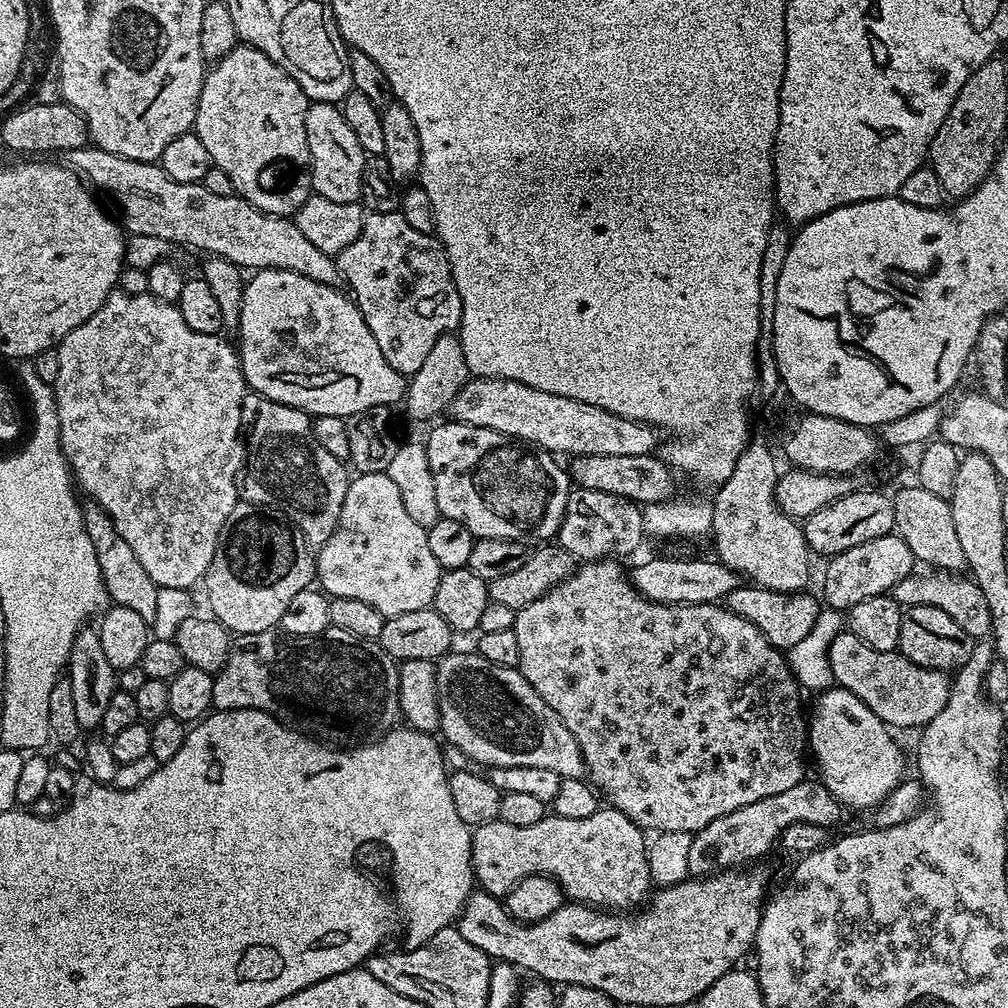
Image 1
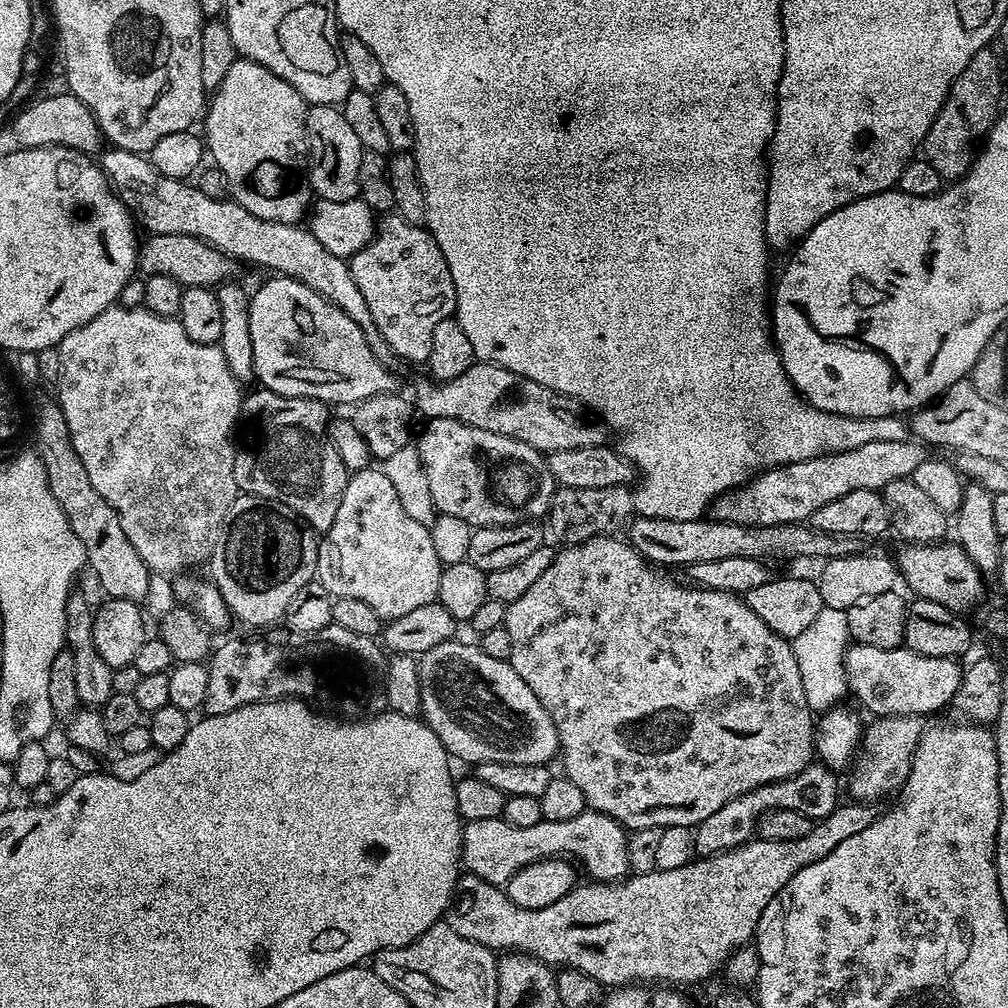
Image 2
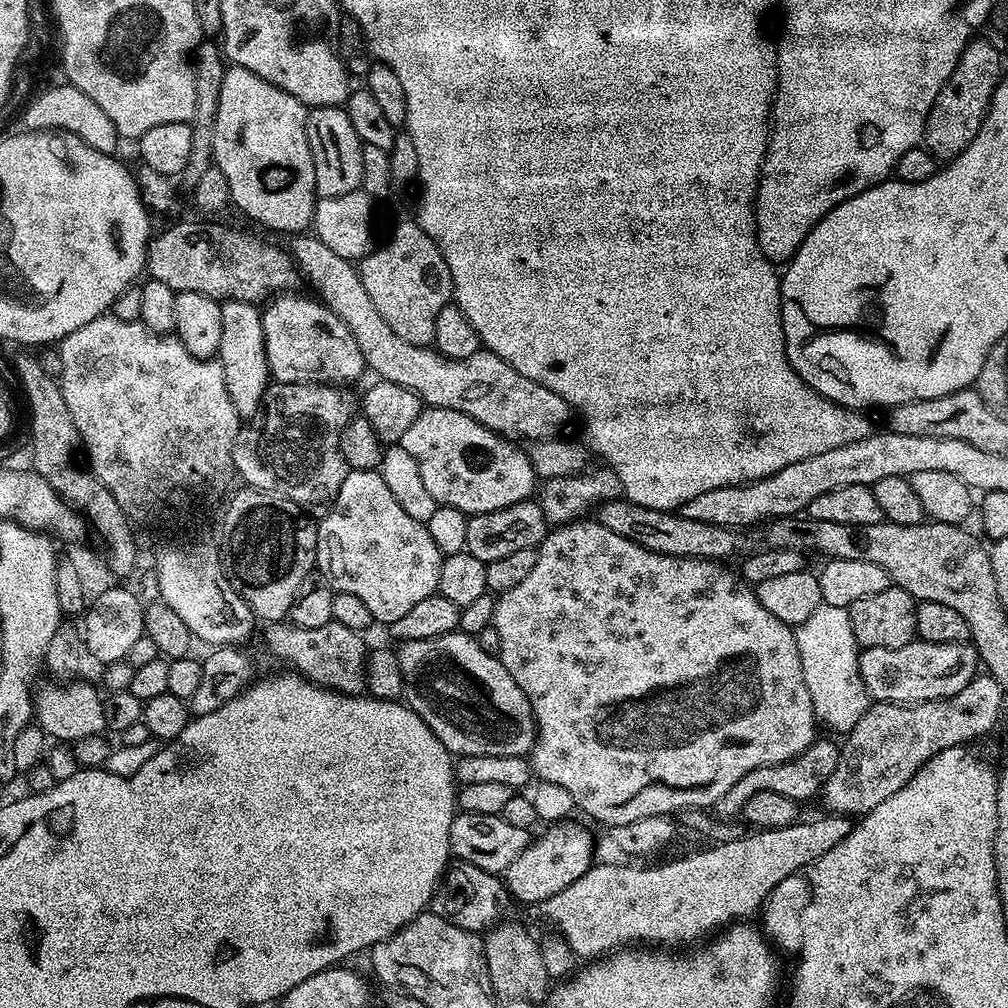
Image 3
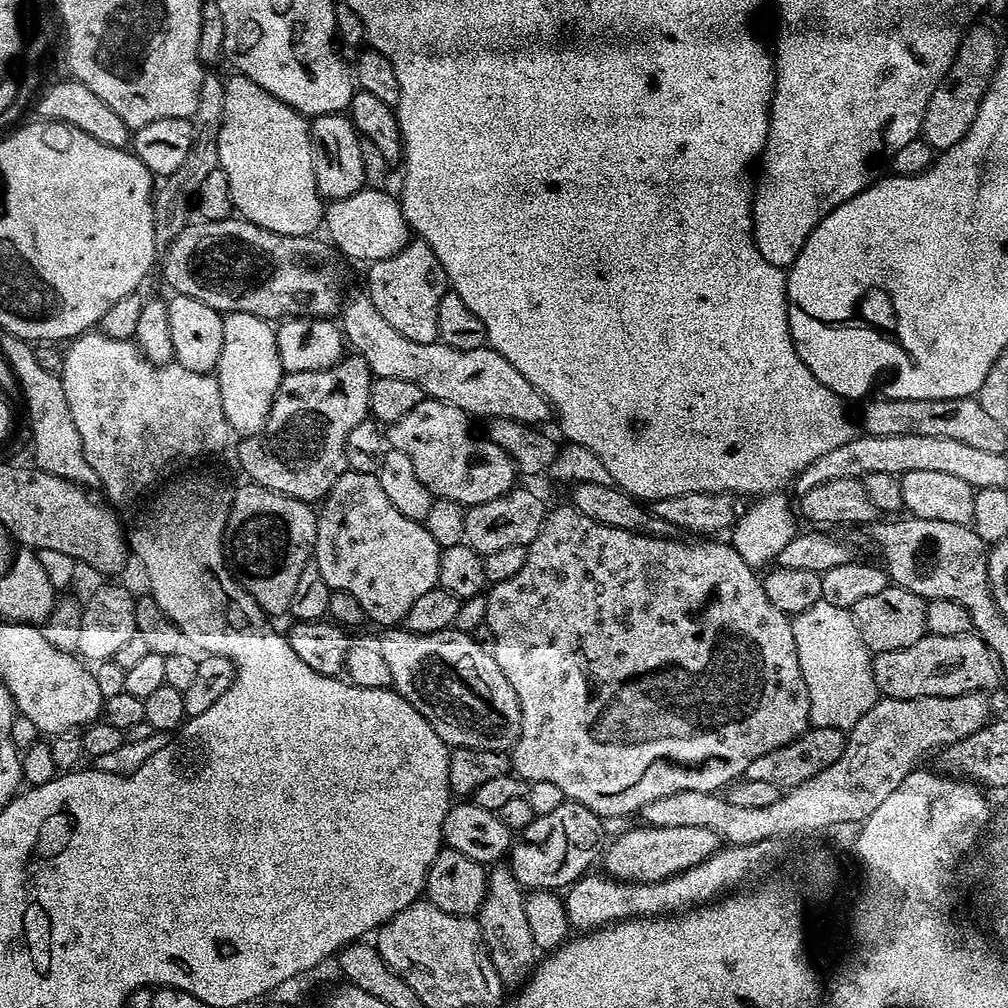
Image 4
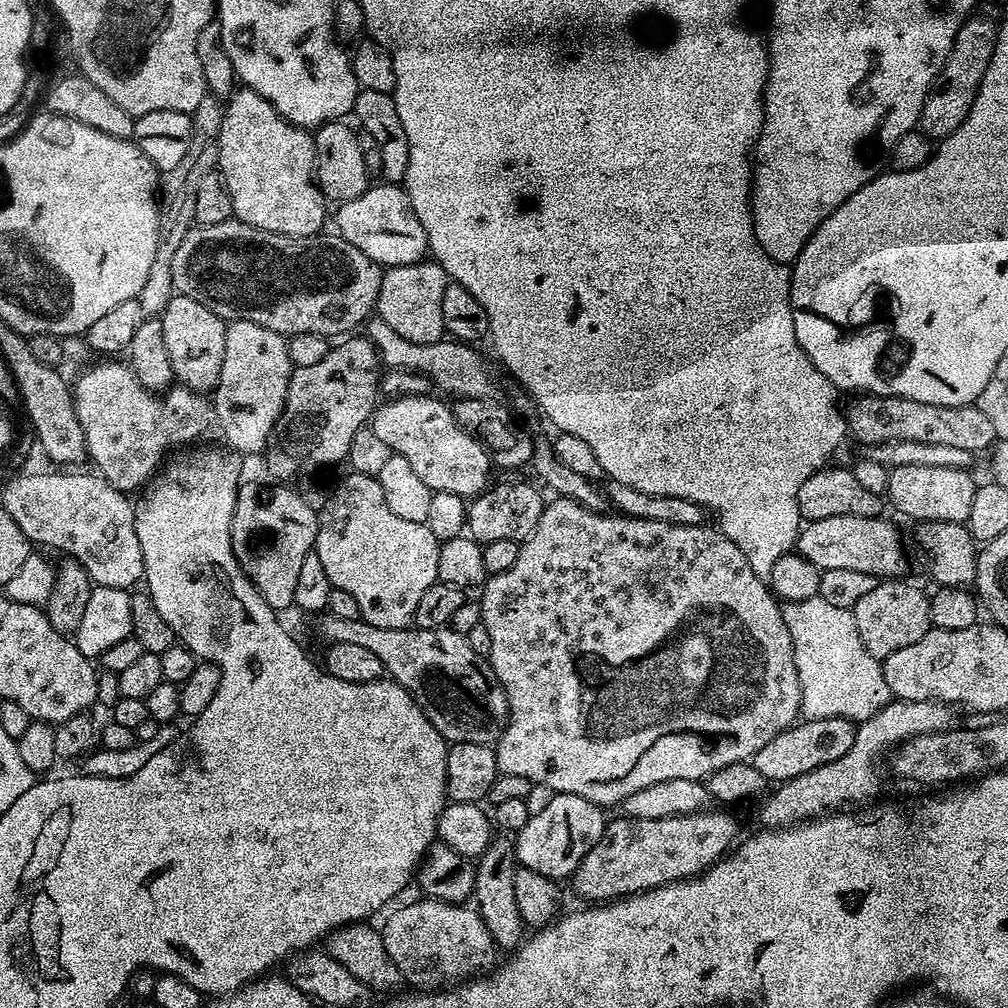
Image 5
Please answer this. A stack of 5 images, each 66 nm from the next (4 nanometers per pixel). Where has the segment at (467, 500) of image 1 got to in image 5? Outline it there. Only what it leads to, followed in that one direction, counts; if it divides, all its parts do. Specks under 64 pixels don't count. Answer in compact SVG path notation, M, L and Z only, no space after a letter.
M432 394L398 396L377 403L370 427L374 434L378 434L380 441L386 442L393 454L410 462L418 478L422 478L432 492L475 498L489 487L493 479L494 465L488 449L466 434L466 430L458 426L451 407L435 400Z

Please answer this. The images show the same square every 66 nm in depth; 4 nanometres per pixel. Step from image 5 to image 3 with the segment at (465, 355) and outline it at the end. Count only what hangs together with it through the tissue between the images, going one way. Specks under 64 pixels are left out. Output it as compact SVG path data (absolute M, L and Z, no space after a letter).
M296 234L291 240L290 255L296 262L299 275L308 279L313 288L311 291L320 303L346 322L346 330L354 334L354 342L358 342L358 350L362 350L365 365L371 371L373 368L379 379L406 386L406 390L413 392L425 405L456 410L492 432L505 438L521 436L524 442L559 437L563 433L560 431L574 420L573 408L554 394L554 390L530 382L530 378L518 374L514 366L490 351L481 350L470 354L470 358L448 360L431 347L410 344L398 338L390 326L386 326L386 320L378 310L374 310L353 261L338 258L338 254L314 234Z

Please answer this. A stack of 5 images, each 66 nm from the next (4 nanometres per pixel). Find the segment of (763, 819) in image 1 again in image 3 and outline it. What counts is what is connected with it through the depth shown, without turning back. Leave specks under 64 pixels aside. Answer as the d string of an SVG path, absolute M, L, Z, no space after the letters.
M817 738L812 741L812 745L807 750L795 756L794 759L752 770L750 774L738 778L738 782L734 782L734 786L730 786L730 790L726 790L726 794L722 794L722 798L715 804L715 815L720 818L739 817L744 811L744 804L750 802L750 798L754 798L754 794L762 790L782 794L797 802L805 802L804 800L810 799L811 796L819 797L821 788L830 778L830 774L833 774L835 766L838 765L839 754L840 748L836 744L834 746L828 740Z

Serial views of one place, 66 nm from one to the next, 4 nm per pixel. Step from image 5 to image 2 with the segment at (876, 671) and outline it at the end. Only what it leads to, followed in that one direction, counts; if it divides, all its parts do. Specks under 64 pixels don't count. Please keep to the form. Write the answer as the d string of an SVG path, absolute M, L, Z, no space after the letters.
M825 610L791 640L794 658L798 658L798 674L802 674L802 690L806 690L806 702L812 707L813 713L823 714L830 708L835 708L841 703L843 696L849 695L848 679L844 669L844 655L848 652L850 637L848 634L848 614L842 610Z

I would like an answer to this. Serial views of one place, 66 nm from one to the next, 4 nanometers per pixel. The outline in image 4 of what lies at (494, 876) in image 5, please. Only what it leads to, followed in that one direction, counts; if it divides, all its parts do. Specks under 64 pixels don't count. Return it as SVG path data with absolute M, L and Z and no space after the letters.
M497 863L488 872L488 889L478 919L482 938L490 954L490 962L494 962L494 970L498 970L498 978L506 986L523 984L538 963L538 949L534 942L534 934L530 934L530 922L526 922L525 895L525 889L520 887L507 863Z

